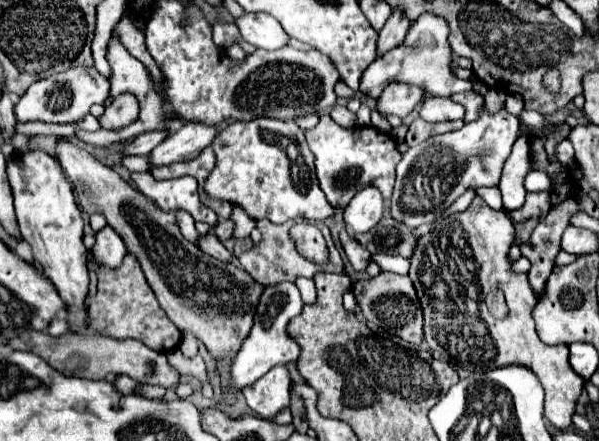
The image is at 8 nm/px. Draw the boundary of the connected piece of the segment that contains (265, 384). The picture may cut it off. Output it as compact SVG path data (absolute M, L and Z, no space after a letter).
M275 366L263 378L259 378L253 386L243 390L243 396L249 408L265 418L275 418L281 410L289 408L289 386L291 378L285 366Z

